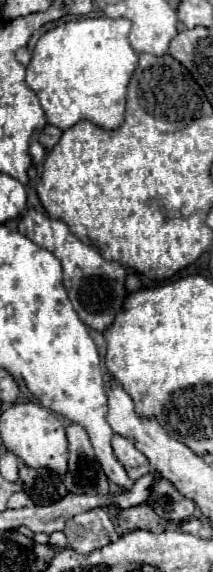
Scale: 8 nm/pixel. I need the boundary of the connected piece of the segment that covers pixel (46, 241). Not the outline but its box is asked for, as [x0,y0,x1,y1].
[18,209,126,331]

